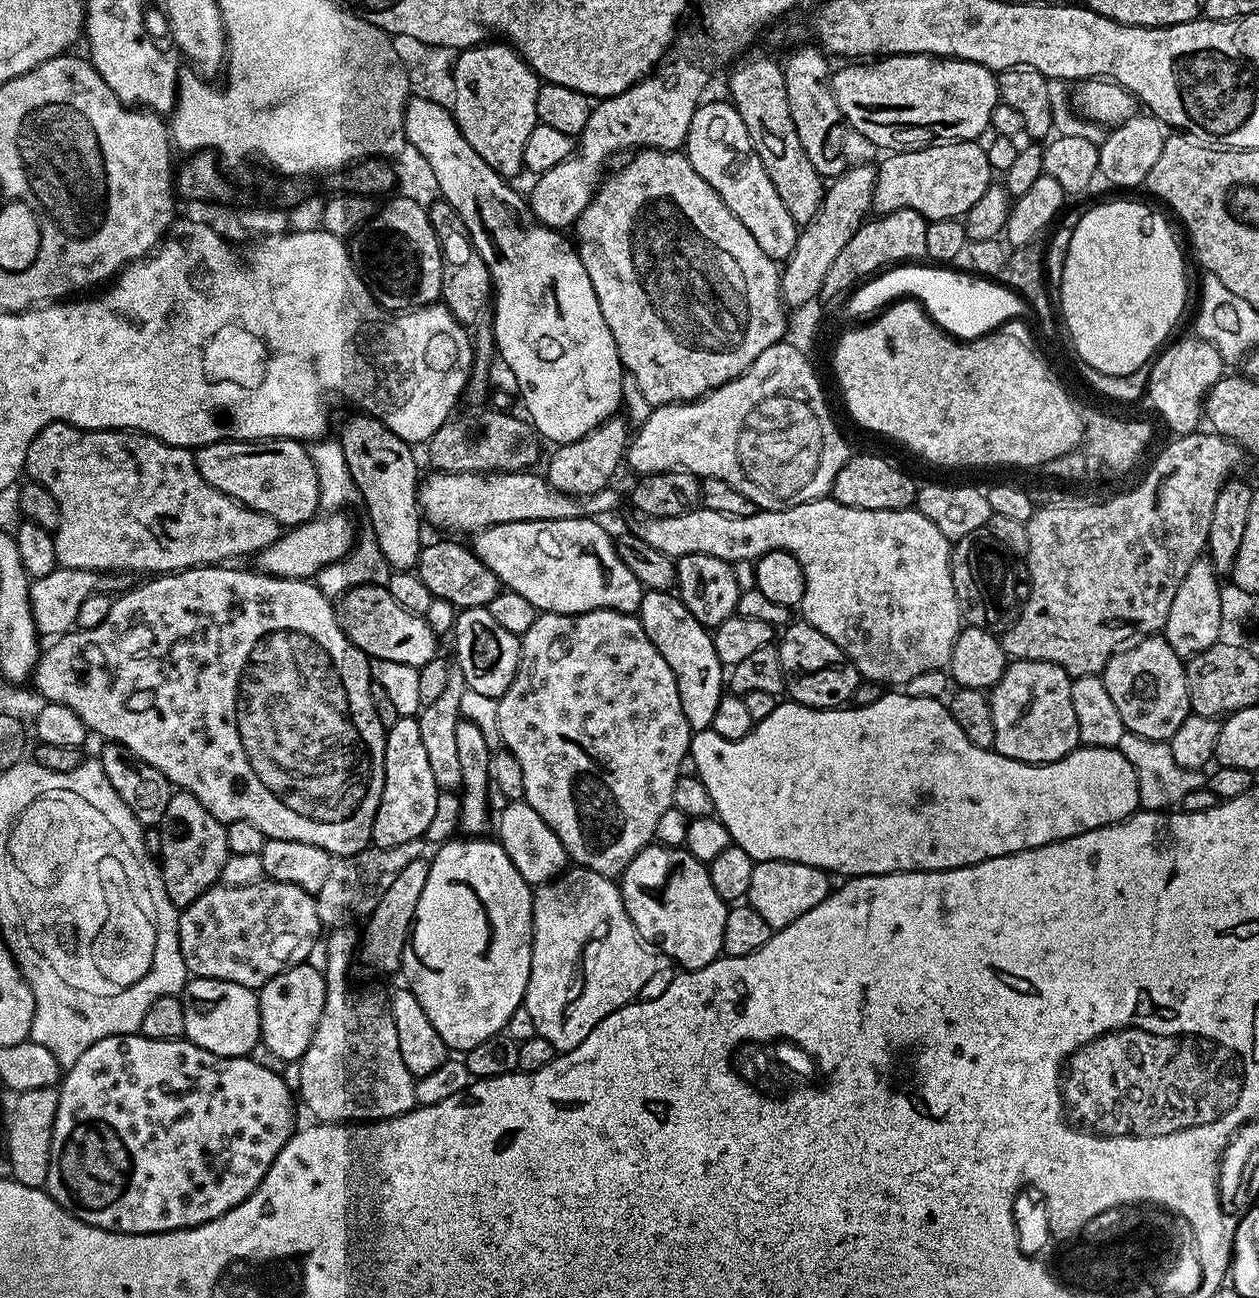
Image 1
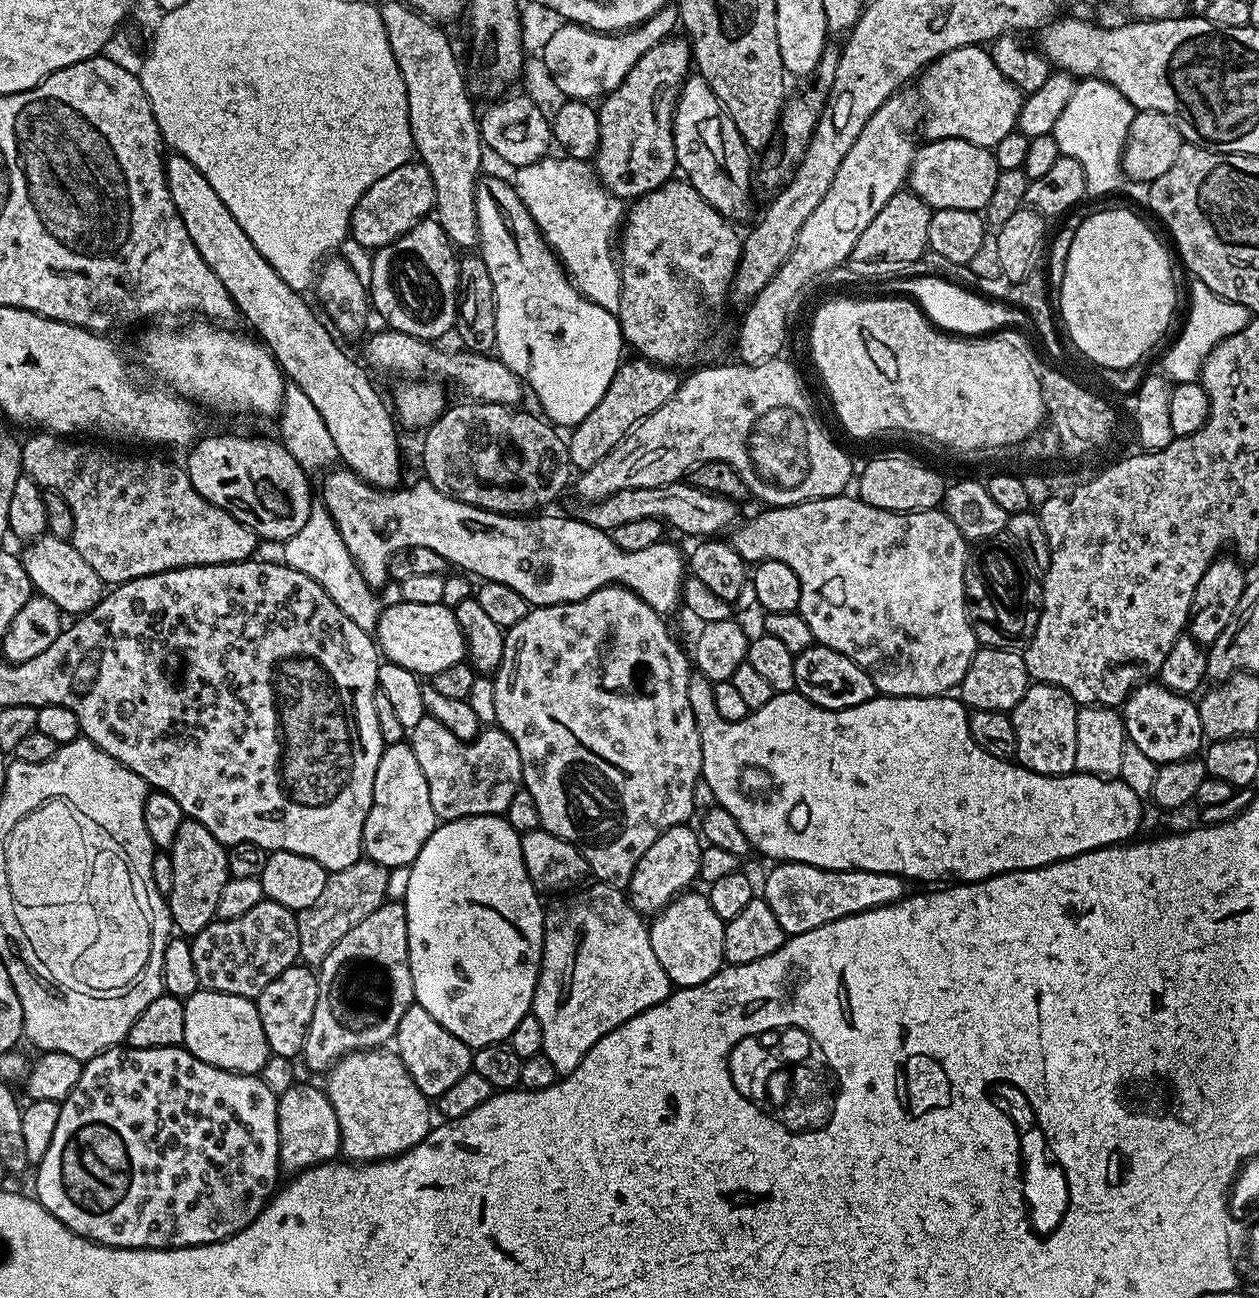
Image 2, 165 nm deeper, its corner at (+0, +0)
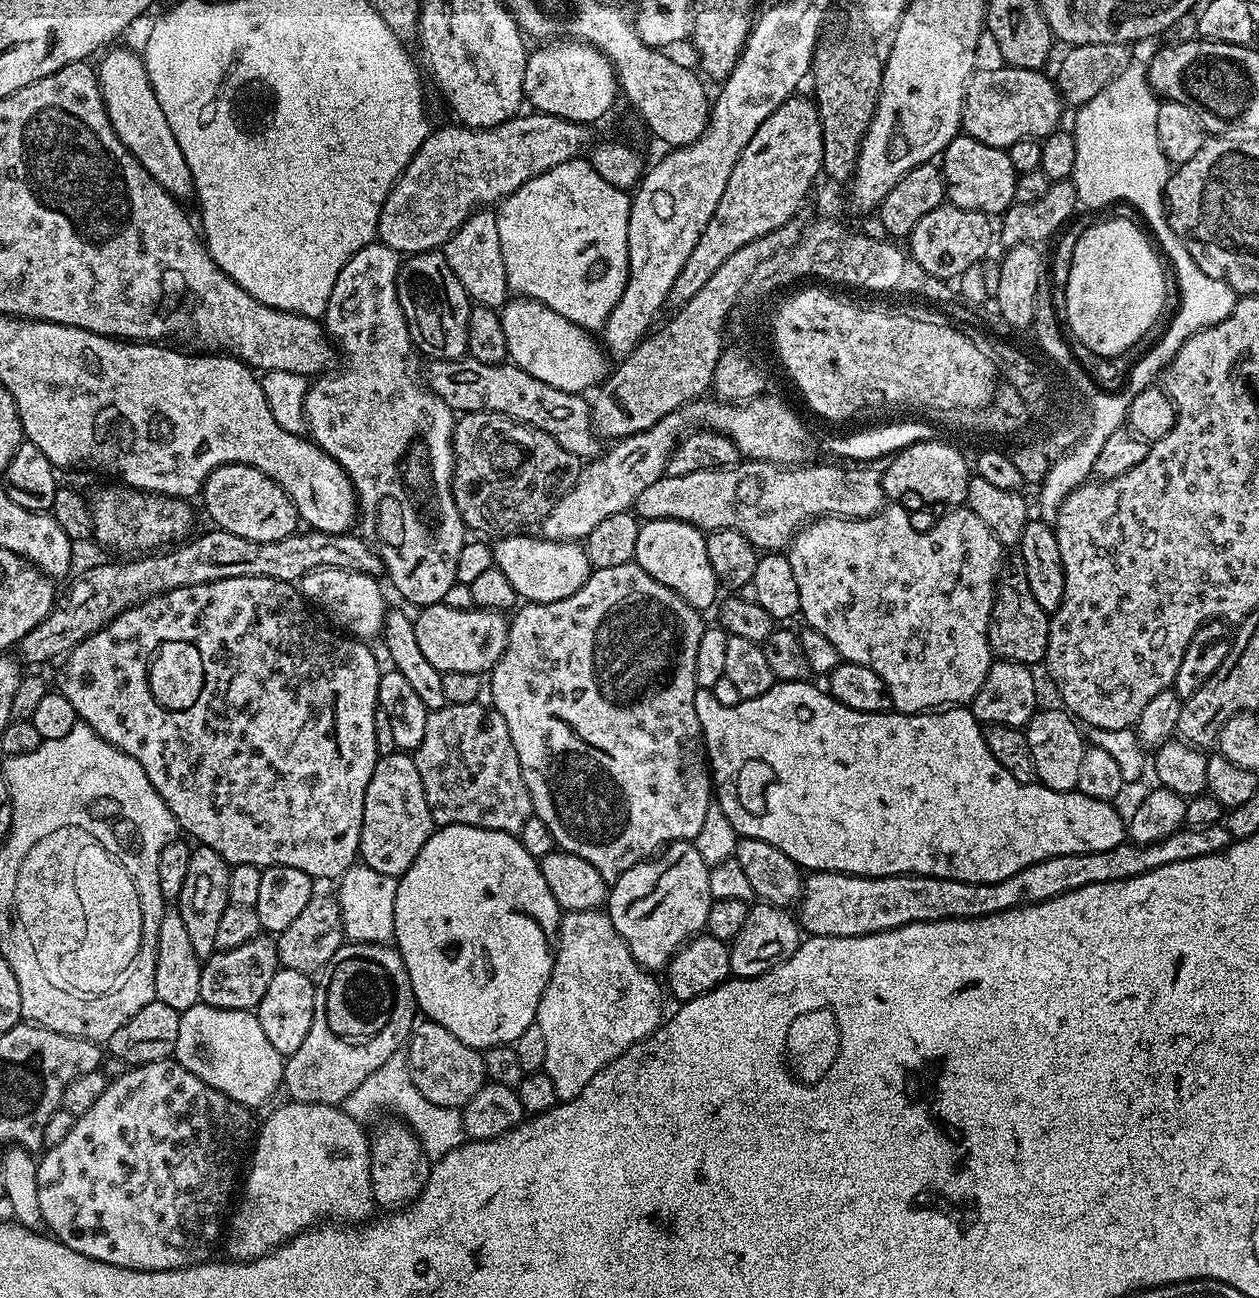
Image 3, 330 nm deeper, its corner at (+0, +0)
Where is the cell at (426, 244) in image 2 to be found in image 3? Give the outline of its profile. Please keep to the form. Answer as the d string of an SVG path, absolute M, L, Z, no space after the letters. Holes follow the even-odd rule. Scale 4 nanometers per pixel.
M443 251L411 253L400 265L396 275L396 289L398 290L398 306L402 306L408 333L417 353L424 355L425 352L429 361L465 359L468 350L470 301L462 282L454 278L454 270L450 270L450 262L446 262Z

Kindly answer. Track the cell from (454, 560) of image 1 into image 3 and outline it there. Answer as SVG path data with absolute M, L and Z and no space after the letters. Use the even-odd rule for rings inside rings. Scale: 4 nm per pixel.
M213 527L211 531L201 536L193 535L187 542L177 543L167 550L129 559L132 560L129 564L96 564L86 569L65 592L57 595L50 614L20 640L19 659L25 665L59 661L72 652L74 646L105 628L118 614L143 600L182 586L202 586L222 578L274 578L296 584L317 568L344 568L375 578L383 577L386 572L381 553L379 556L366 541L348 532L331 536L315 530L295 531L274 542L254 542L238 534L230 534L225 528Z

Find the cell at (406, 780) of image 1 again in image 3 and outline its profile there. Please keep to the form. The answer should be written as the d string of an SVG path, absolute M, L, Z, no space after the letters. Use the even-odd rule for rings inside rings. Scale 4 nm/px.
M399 750L389 756L380 756L374 766L370 786L366 786L359 859L383 876L399 878L411 866L414 858L418 858L433 831L432 815L422 790L422 778L418 778L415 759Z

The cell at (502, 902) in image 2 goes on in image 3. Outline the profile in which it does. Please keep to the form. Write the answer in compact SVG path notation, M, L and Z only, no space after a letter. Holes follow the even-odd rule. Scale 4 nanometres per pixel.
M446 824L437 827L432 837L422 846L418 858L399 877L394 898L394 947L400 953L402 962L410 974L410 986L414 986L416 1007L427 1019L438 1026L446 1026L454 1038L466 1042L466 1046L477 1050L493 1048L499 1044L515 1045L518 1034L536 1022L538 1002L548 985L552 973L554 944L559 930L562 909L551 894L545 878L542 876L537 857L526 854L519 839L513 833L499 832L478 826L465 824Z

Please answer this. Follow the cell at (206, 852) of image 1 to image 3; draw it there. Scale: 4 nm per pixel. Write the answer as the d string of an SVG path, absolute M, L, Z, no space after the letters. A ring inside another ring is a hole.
M203 846L193 847L190 854L190 867L186 880L182 885L178 899L178 907L182 914L182 923L190 934L190 943L194 946L194 954L200 961L211 958L217 951L214 938L218 931L218 922L228 909L228 887L230 886L230 865L214 850Z

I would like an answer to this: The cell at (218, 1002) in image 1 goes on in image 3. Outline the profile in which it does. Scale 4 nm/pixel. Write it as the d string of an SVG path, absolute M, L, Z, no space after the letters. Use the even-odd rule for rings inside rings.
M199 1002L190 1006L180 1014L174 1059L186 1066L190 1074L234 1098L234 1102L246 1105L249 1110L256 1110L276 1091L279 1093L284 1082L285 1057L270 1046L270 1038L266 1038L252 1010L218 1010Z

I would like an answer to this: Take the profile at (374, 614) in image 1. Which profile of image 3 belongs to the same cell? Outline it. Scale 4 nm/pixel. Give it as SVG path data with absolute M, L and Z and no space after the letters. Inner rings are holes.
M443 602L421 607L417 612L420 613L414 616L414 623L418 634L418 647L422 650L422 654L426 654L426 659L430 661L430 666L434 666L442 674L450 670L478 672L481 674L491 673L492 667L500 661L508 645L508 625L510 620L505 613L485 612L475 606L466 610L458 610L457 608L446 606Z

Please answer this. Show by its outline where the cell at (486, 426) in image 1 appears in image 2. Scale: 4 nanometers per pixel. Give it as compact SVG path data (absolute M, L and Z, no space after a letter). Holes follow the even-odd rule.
M463 403L445 407L443 414L423 433L424 449L420 452L424 459L423 475L443 496L453 496L455 500L485 508L488 512L532 514L547 509L544 507L563 494L564 487L567 484L569 487L574 476L565 437L560 437L556 433L559 431L539 415L516 412L503 404Z

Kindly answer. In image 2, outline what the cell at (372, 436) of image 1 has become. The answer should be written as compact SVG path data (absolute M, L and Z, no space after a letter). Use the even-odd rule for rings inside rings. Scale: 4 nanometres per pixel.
M169 155L164 161L164 173L170 198L174 202L174 210L178 210L182 226L186 226L186 234L190 234L190 242L198 246L202 262L206 262L206 266L210 266L210 270L218 274L218 282L226 286L226 294L230 294L230 298L236 303L237 313L253 328L251 331L272 353L281 372L310 398L311 405L318 410L334 438L339 463L376 488L395 489L399 485L396 483L400 480L400 440L396 437L398 424L386 400L384 405L383 398L376 393L371 378L367 376L369 373L365 365L355 364L350 360L340 350L339 342L332 338L333 329L325 324L318 312L316 317L315 310L304 301L305 297L286 286L282 278L278 278L278 270L274 270L274 266L270 266L270 262L266 262L266 258L258 254L258 246L254 246L254 242L250 242L250 237L246 235L246 230L242 230L242 226L234 222L234 214L226 210L222 198L218 198L218 193L211 188L210 182L202 178L202 170L198 170L194 162L190 162L184 156Z

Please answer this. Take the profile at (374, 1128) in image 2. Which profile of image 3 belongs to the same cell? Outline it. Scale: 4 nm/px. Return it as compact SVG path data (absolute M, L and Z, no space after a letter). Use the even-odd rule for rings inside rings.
M403 1122L384 1124L371 1137L370 1174L372 1175L372 1198L377 1209L403 1210L413 1204L422 1194L424 1183L432 1173L430 1158L424 1153L420 1139Z

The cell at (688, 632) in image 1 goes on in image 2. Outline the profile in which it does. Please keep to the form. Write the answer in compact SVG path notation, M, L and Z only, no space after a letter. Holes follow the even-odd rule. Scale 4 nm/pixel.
M692 674L688 677L688 697L690 698L690 710L694 710L694 722L698 726L698 734L702 742L702 770L700 775L704 781L710 786L710 790L714 790L714 798L719 807L730 810L730 814L734 814L734 822L738 822L738 826L742 826L742 830L746 834L746 838L752 844L753 849L758 853L761 852L764 856L769 856L772 862L791 862L793 864L809 864L810 866L818 866L825 870L834 870L835 872L853 872L854 870L866 870L867 872L885 872L886 874L894 874L895 876L904 877L905 881L912 880L940 880L936 882L959 882L962 884L972 884L975 880L985 880L991 876L998 874L1006 874L1007 872L1021 872L1022 870L1030 870L1031 868L1041 868L1047 864L1053 864L1059 860L1066 858L1074 858L1083 852L1089 852L1095 848L1111 848L1113 844L1123 844L1131 841L1132 836L1140 828L1140 804L1142 798L1138 794L1134 794L1134 790L1130 790L1130 786L1126 786L1124 781L1119 778L1105 778L1095 776L1094 774L1086 774L1085 772L1071 771L1066 776L1043 776L1037 772L1032 772L1028 768L1022 768L1019 764L1010 760L999 760L990 754L986 754L986 750L982 750L982 746L978 746L974 742L974 738L970 734L970 726L968 725L969 709L965 708L960 703L955 695L945 694L942 696L885 696L878 694L870 702L862 702L858 706L850 706L842 710L830 710L818 706L814 702L810 702L801 696L799 692L778 692L771 698L770 702L766 702L766 706L749 711L746 718L742 718L738 722L726 722L726 718L722 718L718 714L718 710L712 705L712 700L708 700L708 690L712 684L705 680L699 674Z

